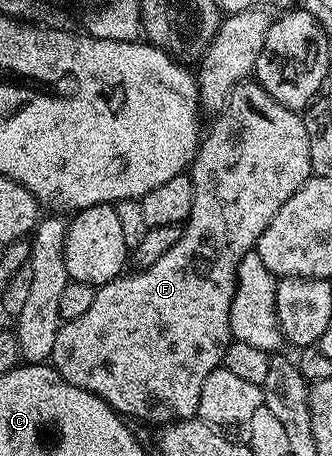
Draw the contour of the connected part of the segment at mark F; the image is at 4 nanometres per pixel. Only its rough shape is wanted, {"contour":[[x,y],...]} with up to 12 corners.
{"contour":[[235,85],[155,265],[64,320],[54,367],[192,419],[237,270],[313,175],[304,118]]}

